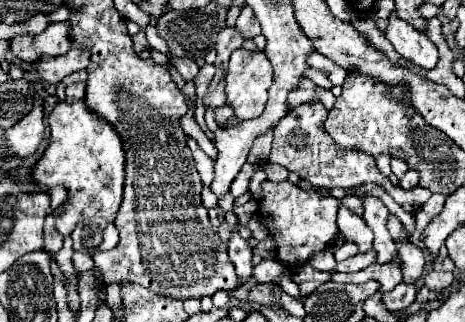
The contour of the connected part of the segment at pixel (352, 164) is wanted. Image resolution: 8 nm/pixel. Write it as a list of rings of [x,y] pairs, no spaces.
[[[302,104],[296,106],[284,116],[278,126],[274,128],[274,142],[272,142],[272,152],[268,156],[268,162],[276,162],[286,166],[292,172],[298,172],[300,178],[312,182],[312,186],[324,186],[324,188],[349,189],[350,186],[374,182],[382,186],[406,212],[416,212],[430,196],[432,192],[428,188],[422,190],[402,190],[400,186],[394,186],[388,178],[384,178],[372,156],[358,152],[358,150],[344,150],[334,144],[330,134],[324,130],[324,120],[326,120],[326,108],[322,104]]]

